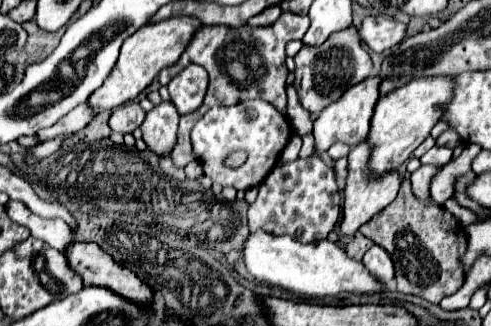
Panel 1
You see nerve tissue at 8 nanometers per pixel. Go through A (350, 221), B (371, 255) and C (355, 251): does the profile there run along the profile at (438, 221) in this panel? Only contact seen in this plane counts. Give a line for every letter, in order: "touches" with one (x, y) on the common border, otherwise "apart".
A: touches (384, 208)
B: touches (390, 259)
C: touches (366, 236)

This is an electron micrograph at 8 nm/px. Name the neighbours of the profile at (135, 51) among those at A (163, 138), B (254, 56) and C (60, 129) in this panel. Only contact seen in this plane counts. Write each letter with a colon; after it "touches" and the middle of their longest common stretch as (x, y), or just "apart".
A: apart
B: touches (181, 53)
C: touches (90, 107)

